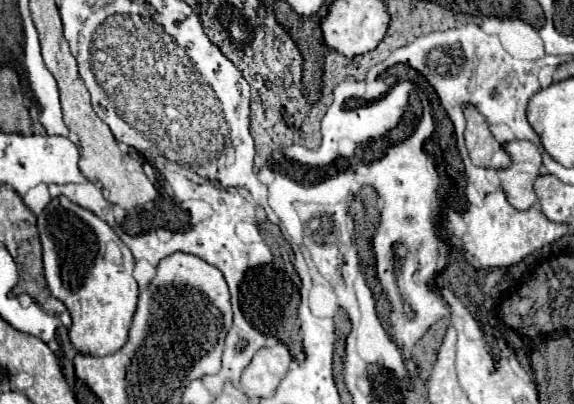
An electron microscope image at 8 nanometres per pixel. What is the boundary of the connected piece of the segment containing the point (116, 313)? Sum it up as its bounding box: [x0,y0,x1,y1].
[38,197,138,355]

